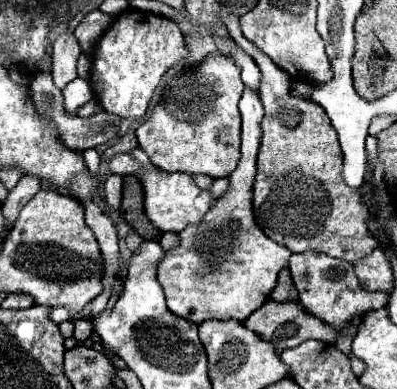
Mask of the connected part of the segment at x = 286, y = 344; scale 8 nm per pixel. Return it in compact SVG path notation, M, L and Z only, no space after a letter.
M266 300L260 306L260 310L256 310L254 314L250 314L250 318L246 318L244 326L250 328L252 332L256 332L266 342L276 344L278 352L282 352L286 348L294 348L294 346L302 344L304 340L310 340L310 338L324 340L324 342L330 342L330 344L334 344L336 338L338 338L338 334L330 326L324 326L322 320L304 312L304 308L298 302L282 302L280 304L280 302L274 302L274 300Z

